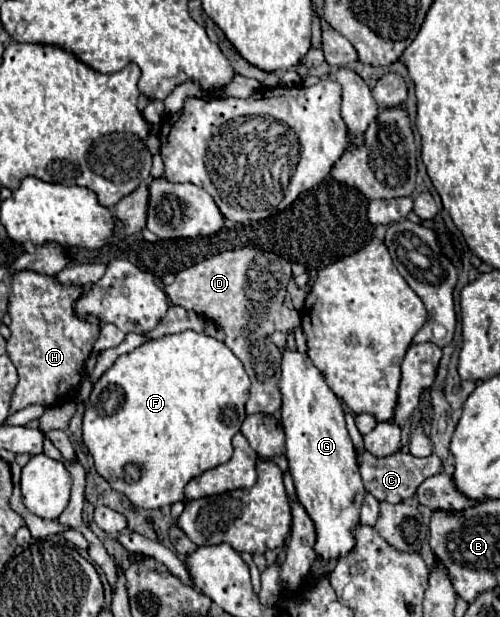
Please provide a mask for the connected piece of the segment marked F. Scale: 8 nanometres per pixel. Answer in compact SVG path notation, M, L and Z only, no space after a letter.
M183 331L177 335L165 335L155 341L145 341L135 351L121 355L113 363L113 367L93 385L89 405L85 409L85 419L83 419L83 443L95 461L97 473L103 479L107 479L113 489L127 495L127 499L135 507L159 509L163 505L173 505L175 501L183 501L183 487L189 483L189 479L201 475L207 469L213 469L221 463L227 463L231 459L231 455L233 455L231 439L235 433L239 433L241 423L245 421L245 403L249 399L249 387L251 387L251 381L249 381L249 375L245 373L243 363L237 359L237 355L223 341L217 341L215 337L209 337L209 335L197 333L197 331Z

